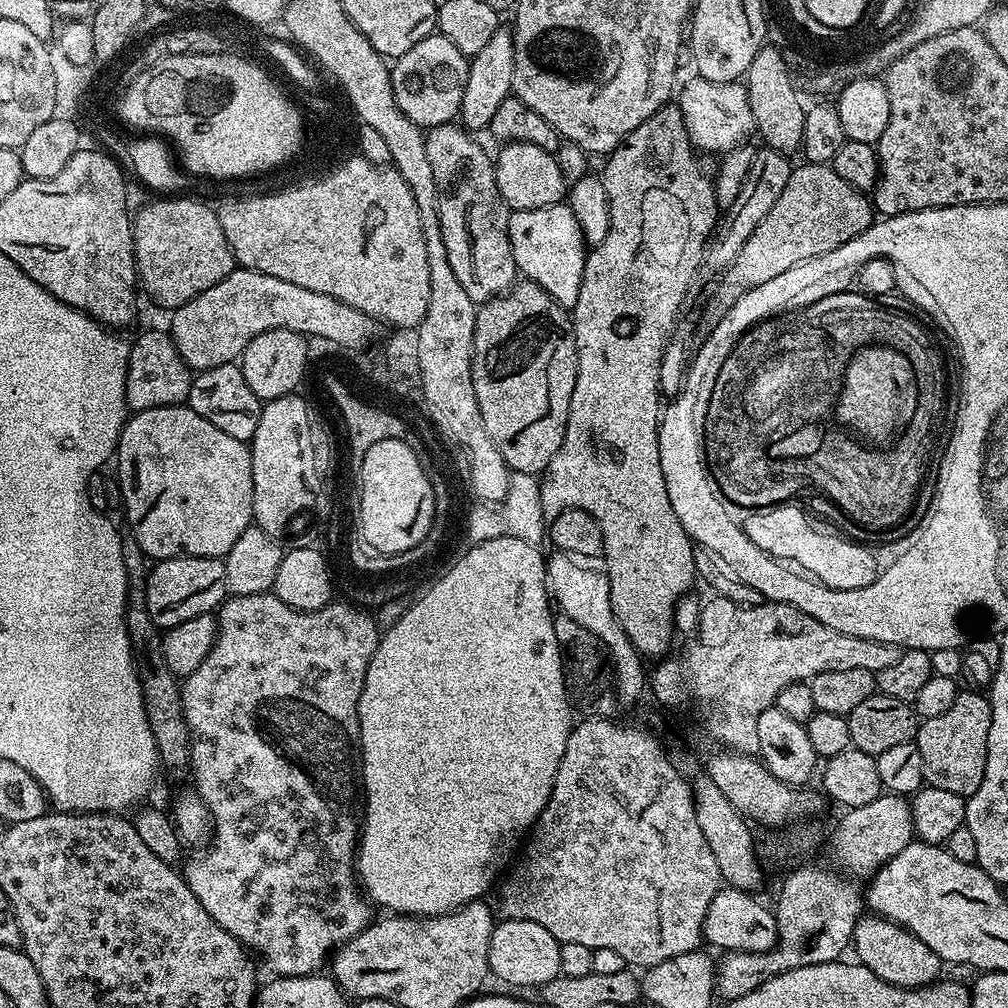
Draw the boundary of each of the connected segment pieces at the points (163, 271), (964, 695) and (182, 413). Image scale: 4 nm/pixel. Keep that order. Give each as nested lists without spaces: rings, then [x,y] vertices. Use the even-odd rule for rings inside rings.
[[[156,198],[132,221],[132,249],[139,287],[156,304],[175,310],[202,290],[210,290],[234,267],[232,251],[211,207],[200,200]]]
[[[960,690],[954,706],[929,720],[920,720],[915,743],[922,754],[922,770],[927,787],[950,790],[950,794],[969,797],[982,786],[986,774],[986,738],[990,738],[991,699],[980,690]]]
[[[184,404],[132,412],[125,420],[120,441],[116,444],[115,464],[120,475],[124,512],[132,527],[130,534],[145,557],[153,561],[175,556],[223,558],[253,523],[254,474],[249,445],[238,438],[230,438],[226,430],[218,430],[214,422],[206,422],[202,414],[194,414],[194,410]]]

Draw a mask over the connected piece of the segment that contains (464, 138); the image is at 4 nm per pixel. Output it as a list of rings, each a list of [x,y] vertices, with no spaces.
[[[453,122],[437,124],[435,128],[427,129],[424,141],[426,155],[434,174],[434,186],[438,186],[438,218],[442,226],[442,242],[446,246],[446,258],[450,258],[450,267],[454,269],[458,282],[462,282],[462,290],[466,290],[466,294],[470,294],[470,298],[479,306],[508,291],[517,283],[518,273],[508,233],[510,209],[502,194],[498,194],[493,157],[490,152],[488,156],[487,150],[472,136],[475,135],[471,131]]]

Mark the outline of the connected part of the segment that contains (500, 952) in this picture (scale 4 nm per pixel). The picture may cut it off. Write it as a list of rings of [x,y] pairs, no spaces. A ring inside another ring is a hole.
[[[501,919],[492,929],[488,951],[489,973],[493,977],[496,975],[504,984],[539,990],[543,984],[560,975],[558,966],[560,945],[554,934],[550,934],[546,926],[538,926],[538,922]]]

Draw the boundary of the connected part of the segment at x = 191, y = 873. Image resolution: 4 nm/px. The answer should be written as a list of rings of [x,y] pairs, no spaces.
[[[273,591],[263,592],[262,594],[242,594],[241,596],[229,595],[224,603],[218,609],[216,616],[216,641],[210,650],[210,654],[206,654],[206,658],[202,658],[202,666],[198,666],[198,670],[194,670],[194,674],[183,677],[182,687],[180,689],[180,701],[182,702],[182,710],[186,718],[186,726],[192,734],[192,758],[190,761],[190,773],[192,772],[192,780],[196,783],[194,788],[195,795],[199,796],[200,801],[208,807],[212,815],[212,831],[214,833],[212,843],[203,849],[185,868],[182,868],[182,875],[190,886],[190,890],[194,894],[194,898],[198,898],[198,902],[202,902],[202,910],[206,910],[206,914],[210,914],[210,918],[214,918],[214,922],[218,922],[218,926],[222,926],[222,930],[230,933],[234,939],[239,940],[245,949],[257,952],[258,955],[264,956],[264,960],[273,968],[276,976],[310,976],[321,971],[320,968],[325,967],[326,961],[335,953],[336,949],[343,948],[348,941],[352,940],[360,933],[363,928],[368,927],[373,919],[372,912],[374,908],[371,903],[362,895],[362,889],[356,879],[356,845],[362,827],[362,781],[360,778],[360,723],[358,722],[358,698],[362,694],[362,686],[366,682],[366,670],[370,666],[370,658],[374,658],[374,650],[380,645],[382,635],[381,629],[377,627],[375,615],[371,611],[365,610],[359,606],[353,607],[351,603],[333,602],[321,608],[318,612],[300,612],[297,608],[286,606],[286,602],[282,602],[282,598],[278,598]]]

